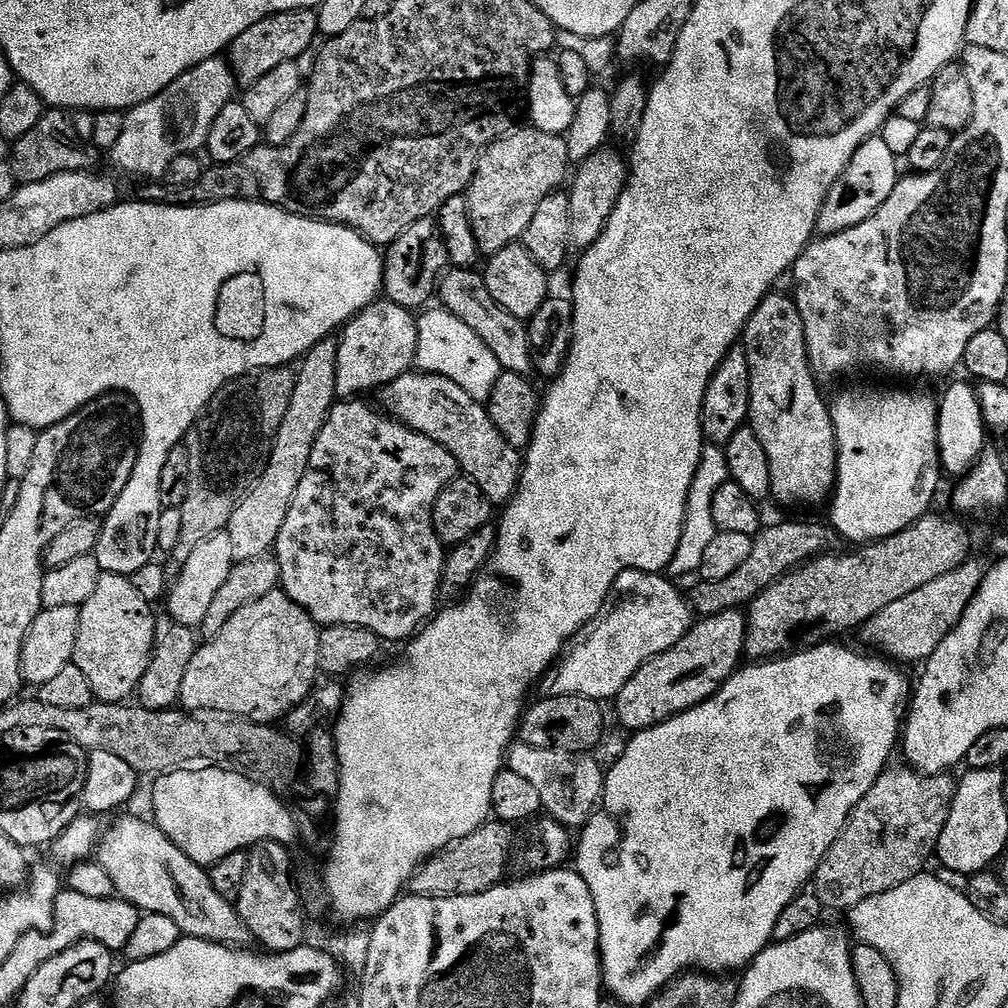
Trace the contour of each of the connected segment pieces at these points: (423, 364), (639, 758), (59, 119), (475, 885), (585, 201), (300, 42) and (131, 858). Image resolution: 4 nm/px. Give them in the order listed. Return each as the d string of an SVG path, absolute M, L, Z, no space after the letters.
M432 306L419 313L416 329L418 330L418 348L416 350L415 367L421 372L429 372L442 378L450 378L457 386L462 386L470 398L486 402L494 390L501 374L498 358L490 354L486 342L462 322L462 318L454 318L442 306Z
M825 642L816 645L814 650L796 650L791 653L790 658L777 658L775 660L765 660L759 666L745 667L742 674L731 676L727 684L720 687L720 691L706 701L703 706L691 708L685 715L675 716L667 724L659 724L654 730L639 733L638 738L632 744L632 748L628 748L624 752L624 756L620 756L616 760L616 772L609 771L606 776L606 795L603 797L602 803L597 811L593 812L590 826L583 829L584 844L577 843L574 848L574 864L575 867L582 870L584 881L592 886L592 897L594 898L594 906L598 910L600 917L600 971L606 974L606 992L612 996L616 996L616 1000L620 1004L640 1004L647 1005L649 999L656 995L657 991L664 987L665 983L673 979L674 974L684 974L689 971L688 964L697 964L699 971L704 974L732 974L736 964L747 966L752 963L753 959L761 950L768 947L770 943L770 933L774 930L774 922L776 916L782 914L782 910L786 906L790 906L792 897L795 893L801 891L804 884L809 883L810 878L815 877L816 867L822 862L824 853L830 850L830 846L838 838L840 829L846 826L848 821L848 813L856 809L856 804L862 802L862 798L870 790L870 786L874 786L874 782L878 782L880 773L889 767L888 748L897 747L898 744L898 725L901 723L902 717L906 712L906 692L904 696L904 676L899 667L890 666L889 661L884 658L875 658L876 660L864 660L864 656L860 652L848 652L848 648L844 642Z
M48 110L21 140L15 141L10 148L10 163L20 184L42 182L63 172L82 172L93 167L93 149L80 140L71 119L63 111Z
M489 822L474 830L474 834L466 834L466 838L450 842L450 846L446 846L441 852L435 852L416 869L410 881L411 895L458 898L490 890L505 879L504 871L512 856L512 832L513 829L507 824Z
M612 146L599 148L597 152L590 154L590 158L581 162L571 177L572 188L570 187L568 197L570 198L570 249L573 253L582 254L590 246L594 246L594 242L598 242L598 238L604 233L605 226L610 222L610 214L614 214L614 206L618 206L620 196L624 193L628 183L629 165L625 157L623 160L615 150L617 151Z
M313 9L286 10L275 12L273 16L262 18L246 34L238 37L232 47L227 49L226 59L232 66L232 72L236 75L237 85L252 84L259 85L266 74L270 74L276 68L291 65L291 60L296 60L312 43L320 32L320 18Z
M121 815L103 829L94 853L95 863L106 870L115 895L130 902L141 913L157 912L178 925L185 937L193 936L206 942L229 946L248 946L253 943L248 928L236 912L235 903L224 900L214 890L211 875L194 863L151 819Z

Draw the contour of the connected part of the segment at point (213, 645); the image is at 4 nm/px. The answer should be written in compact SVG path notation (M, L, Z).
M277 590L266 594L258 602L250 602L250 606L242 606L242 610L238 610L238 614L234 614L234 618L230 618L230 622L226 622L226 626L222 626L222 630L218 630L218 634L205 639L197 647L194 658L190 658L190 666L186 670L186 678L182 678L182 690L178 701L179 707L189 714L223 714L228 718L251 718L257 722L276 722L279 716L286 715L288 711L289 715L289 713L301 707L307 701L304 699L308 695L308 699L313 695L314 689L317 687L316 676L319 677L321 675L320 663L318 662L319 637L320 628L318 625L285 592Z

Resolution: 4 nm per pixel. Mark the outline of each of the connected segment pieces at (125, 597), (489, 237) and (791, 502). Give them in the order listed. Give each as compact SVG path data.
M113 572L101 574L98 578L98 586L94 589L94 594L90 594L90 598L86 598L86 602L79 607L80 621L78 622L78 638L74 646L74 654L72 655L74 663L78 666L78 670L82 670L82 674L86 674L86 682L90 682L90 690L93 697L102 704L118 704L127 701L128 695L135 693L139 689L142 682L142 674L146 674L146 666L152 660L152 650L156 647L158 639L158 628L156 632L156 620L152 617L154 612L153 605L146 602L146 598L142 598L142 594L138 594L138 590L134 590L131 579L126 576L119 576Z
M520 126L506 136L490 145L482 155L476 167L476 173L468 186L467 198L470 210L470 222L474 226L474 238L478 238L478 246L485 257L493 256L498 250L517 243L523 237L526 226L534 219L542 198L561 187L560 184L569 179L570 161L566 150L564 136L546 134L531 126Z
M769 294L756 309L754 314L748 320L748 325L744 327L744 335L742 337L742 347L746 358L750 362L750 410L748 411L748 424L754 430L754 434L758 434L758 442L762 442L762 450L766 450L766 462L770 462L770 493L771 499L777 500L780 504L792 508L795 504L805 504L806 507L812 508L815 504L820 504L829 499L833 495L836 486L836 431L834 430L834 422L830 411L829 401L824 401L824 396L820 393L821 385L818 383L817 377L812 374L812 367L808 361L808 351L806 350L806 338L802 330L802 314L798 314L798 306L795 299L791 295L775 295Z

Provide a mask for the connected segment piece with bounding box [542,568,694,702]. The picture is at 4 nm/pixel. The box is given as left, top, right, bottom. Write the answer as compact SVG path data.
M627 568L614 582L610 599L604 605L604 611L591 625L590 631L581 635L563 653L558 666L543 677L543 691L549 696L581 696L597 702L611 701L622 690L622 686L626 686L626 682L638 674L641 666L650 662L650 658L670 650L674 642L682 642L684 635L692 629L694 613L688 607L685 593L680 593L671 583L675 584L667 575Z

